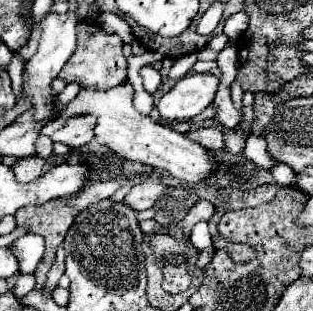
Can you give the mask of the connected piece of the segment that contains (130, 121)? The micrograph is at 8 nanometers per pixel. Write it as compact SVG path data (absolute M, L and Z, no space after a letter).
M124 82L116 88L110 88L110 90L96 90L96 94L92 90L80 90L80 94L64 108L60 110L60 114L54 114L52 118L56 116L76 116L76 114L94 114L96 116L96 140L104 146L108 146L114 154L118 156L124 156L126 160L138 160L146 166L152 166L152 168L162 168L162 170L168 170L174 178L180 178L180 180L186 180L186 182L200 182L200 178L206 178L208 176L208 170L212 170L212 166L216 166L212 162L212 156L208 150L204 150L200 144L192 142L190 138L186 138L184 134L172 130L172 128L166 128L166 126L160 126L158 122L154 122L150 116L142 116L134 106L132 106L132 98L134 98L134 88L130 82Z

